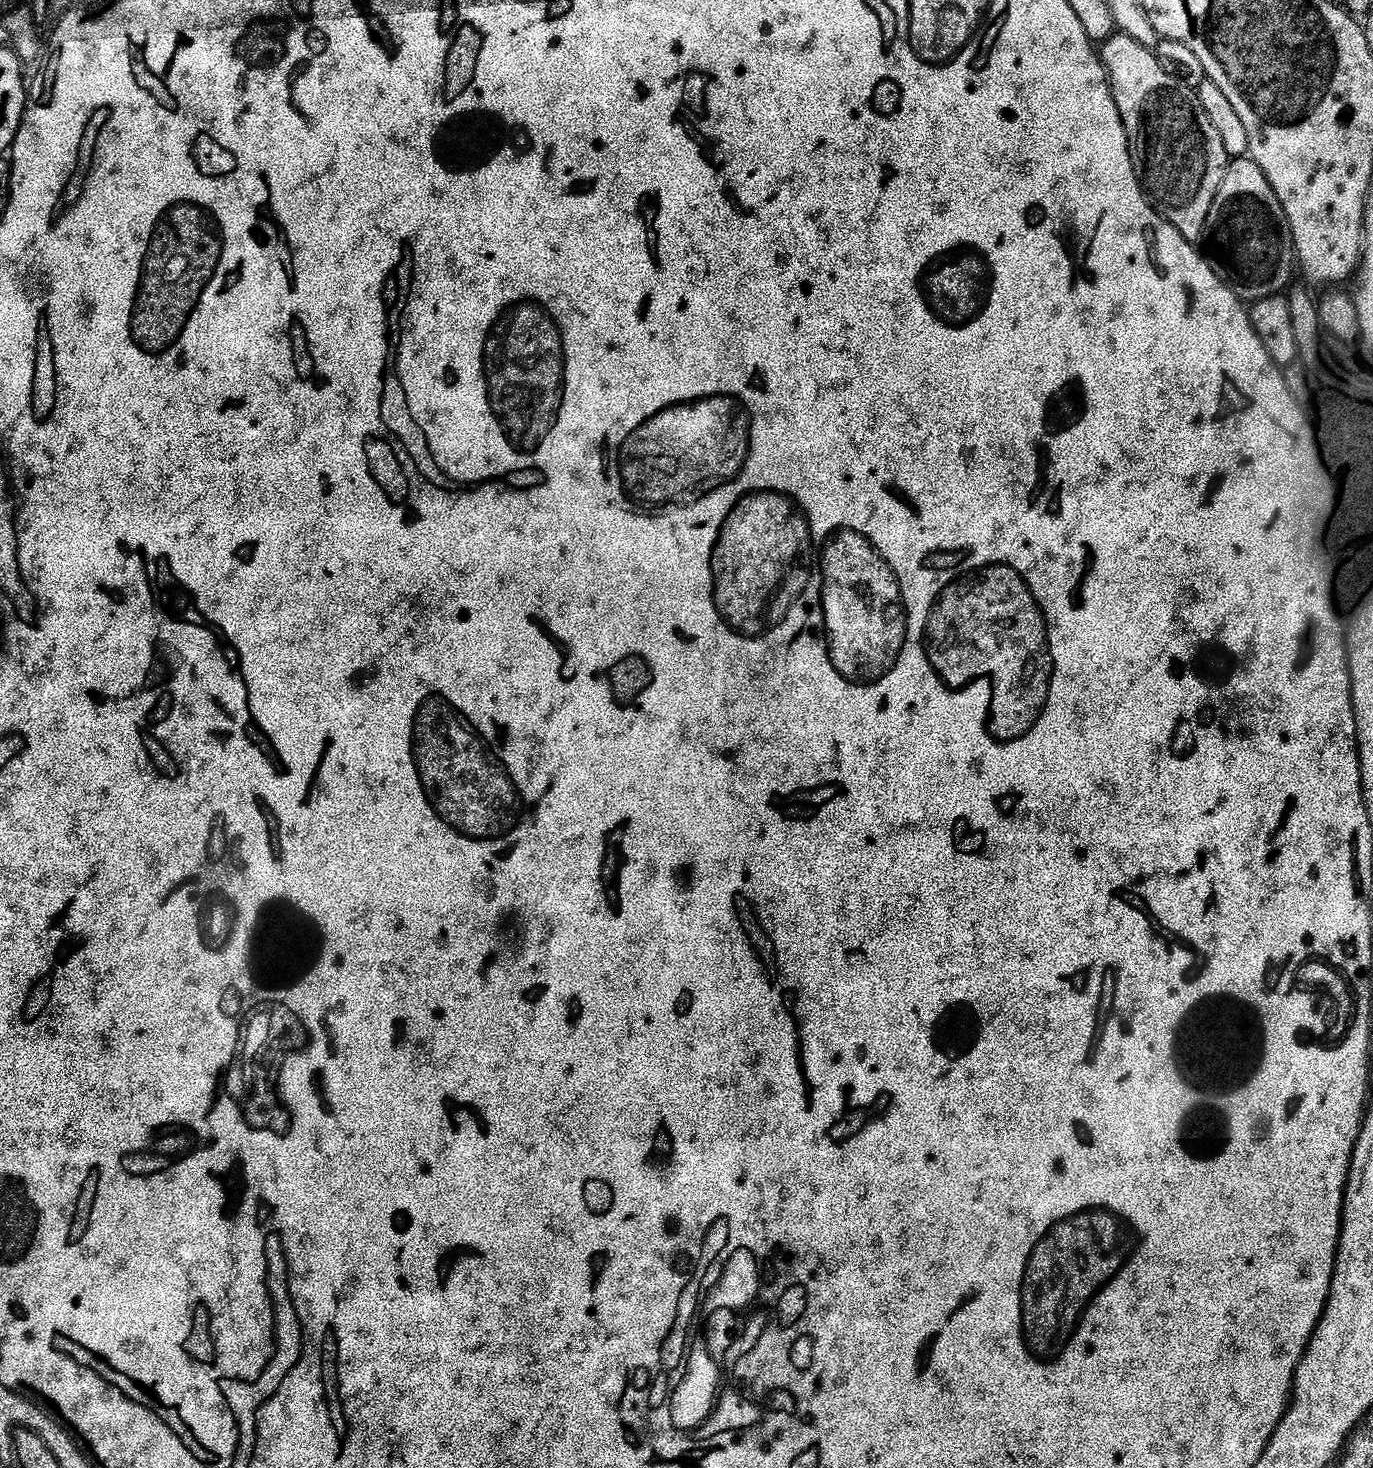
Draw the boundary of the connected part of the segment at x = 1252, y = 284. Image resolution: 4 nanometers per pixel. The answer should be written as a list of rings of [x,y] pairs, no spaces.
[[[1236,158],[1229,163],[1206,218],[1202,252],[1214,274],[1241,301],[1255,302],[1289,291],[1294,280],[1292,264],[1294,268],[1297,263],[1292,231],[1278,194],[1274,194],[1270,182],[1266,182],[1266,174],[1252,159]]]

